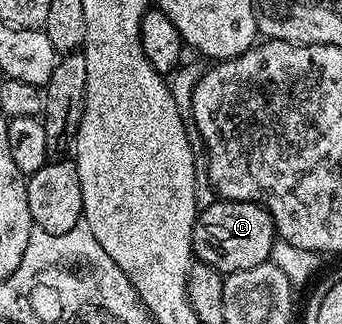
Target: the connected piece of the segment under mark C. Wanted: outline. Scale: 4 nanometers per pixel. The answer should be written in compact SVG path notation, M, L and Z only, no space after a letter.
M215 199L210 207L201 210L192 227L194 256L219 273L248 271L271 260L276 240L274 220L257 201L223 201Z

